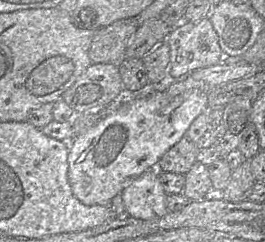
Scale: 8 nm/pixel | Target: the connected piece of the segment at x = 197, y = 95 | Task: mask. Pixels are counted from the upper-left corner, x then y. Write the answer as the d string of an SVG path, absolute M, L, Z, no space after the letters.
M195 88L184 93L171 94L166 90L134 97L122 104L85 133L75 136L69 144L68 180L73 195L84 205L110 205L112 199L135 178L149 169L156 169L160 158L186 136L193 120L208 112L208 90Z

